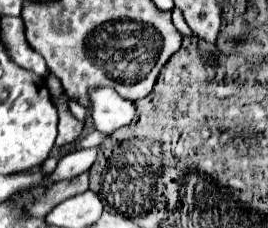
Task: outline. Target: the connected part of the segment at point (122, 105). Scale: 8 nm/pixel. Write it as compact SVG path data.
M112 87L92 89L90 99L92 119L98 131L114 133L136 117L136 103L130 99L122 99L116 91L112 91Z

